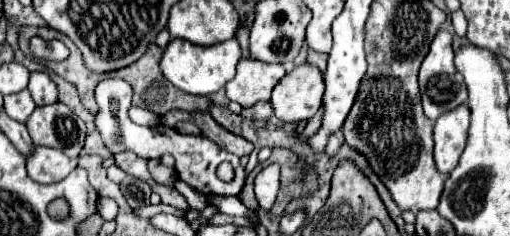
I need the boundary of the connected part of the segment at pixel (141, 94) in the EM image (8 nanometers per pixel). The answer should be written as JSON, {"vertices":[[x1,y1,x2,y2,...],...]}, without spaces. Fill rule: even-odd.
{"vertices":[[151,42,147,52,139,58,139,62,123,68,123,70,117,70,109,76,117,76,117,78,123,78,127,80,131,86,133,86,133,106,139,106,139,108,145,108,145,110,151,110,155,112,157,116,163,116,165,112,169,110,185,110,185,112,195,112,195,110,201,110,201,112,207,112,211,100,205,98,205,96,191,96,187,92,179,92,169,80,163,78,163,74,159,72,159,60,161,60,161,54,163,50]]}

